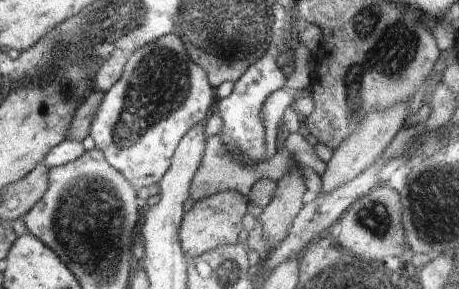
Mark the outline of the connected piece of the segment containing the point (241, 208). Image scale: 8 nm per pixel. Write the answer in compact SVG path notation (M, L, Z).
M220 192L194 202L190 211L183 215L179 227L179 240L186 256L195 258L215 247L236 243L244 227L242 219L247 213L247 206L248 200L238 192Z

